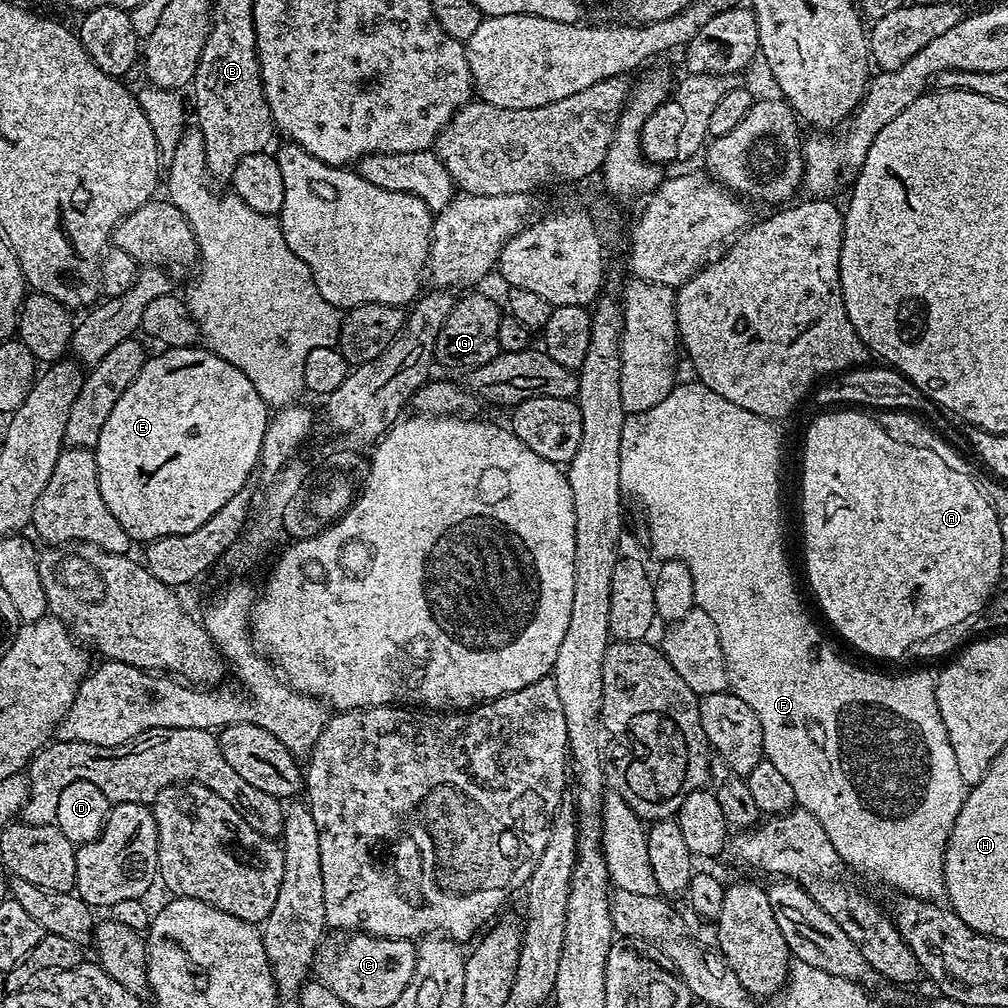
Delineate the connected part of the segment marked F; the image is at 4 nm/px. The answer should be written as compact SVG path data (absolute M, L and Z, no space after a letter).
M677 383L672 392L666 394L666 398L662 398L662 402L658 402L658 406L651 406L650 409L636 415L625 415L622 426L622 450L620 451L620 491L624 493L625 497L632 499L633 496L644 507L644 520L648 523L648 544L652 547L653 554L657 556L657 561L681 560L690 570L690 578L694 578L696 607L706 610L706 614L710 614L710 618L714 618L714 626L718 626L718 638L722 642L722 654L726 658L728 687L736 693L738 698L742 698L742 702L746 702L746 706L750 706L750 710L754 710L754 714L758 714L758 722L762 726L764 759L774 762L774 767L789 780L790 786L794 789L797 805L806 809L810 814L814 814L814 818L818 818L818 822L822 822L822 830L826 830L826 834L830 834L830 842L834 842L834 850L838 850L838 854L844 859L849 869L855 870L857 873L859 873L858 871L869 872L870 875L877 876L882 883L897 888L897 893L905 896L916 896L919 900L933 902L943 901L946 896L944 891L944 855L946 854L948 839L956 825L958 810L962 810L966 785L962 782L962 774L958 774L958 761L954 758L954 749L950 747L950 738L946 734L946 726L942 722L942 714L938 710L936 676L928 672L908 672L905 676L887 676L884 672L871 672L868 668L859 668L858 665L843 660L830 645L824 644L823 634L812 625L812 620L808 617L808 612L804 609L799 594L796 593L796 580L791 576L792 568L788 565L787 554L784 553L784 528L780 525L780 436L776 433L777 425L771 420L764 419L763 416L750 414L750 410L742 410L742 406L734 406L734 402L726 402L726 398L722 398L722 394L714 394L714 390L710 390L705 384L691 383Z

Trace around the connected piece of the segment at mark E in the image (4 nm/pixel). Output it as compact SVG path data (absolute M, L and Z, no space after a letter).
M165 347L157 356L149 355L138 378L126 386L126 394L110 410L94 449L106 510L118 518L134 542L198 530L206 518L214 518L238 490L246 487L252 471L257 471L269 419L269 406L254 390L254 382L207 347Z

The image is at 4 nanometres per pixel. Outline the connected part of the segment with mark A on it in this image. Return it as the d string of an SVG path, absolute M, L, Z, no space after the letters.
M824 410L821 416L812 420L808 433L804 436L804 461L800 464L800 520L804 523L804 572L808 575L808 584L816 595L816 604L824 611L832 628L848 644L853 644L860 652L868 656L877 656L880 660L894 662L895 654L900 653L903 645L913 639L925 636L946 626L966 622L966 618L979 616L988 607L998 585L1001 583L1000 568L1006 562L1002 554L1002 530L1000 517L984 495L983 487L977 485L967 471L952 472L945 468L932 452L920 452L920 448L911 448L905 444L896 444L888 440L880 428L872 428L864 420L864 410Z

